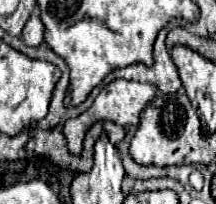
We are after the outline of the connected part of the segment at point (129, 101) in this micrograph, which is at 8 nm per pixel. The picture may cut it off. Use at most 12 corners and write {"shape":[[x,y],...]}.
{"shape":[[115,79],[93,105],[65,123],[69,151],[79,155],[97,121],[137,127],[157,89]]}

